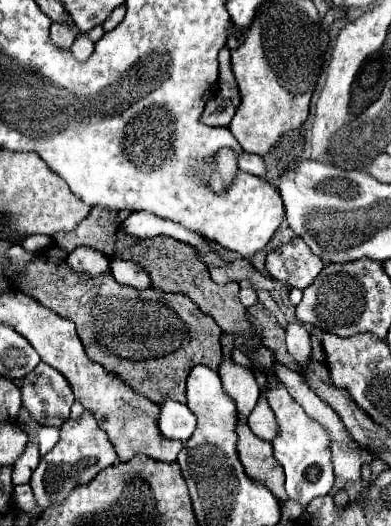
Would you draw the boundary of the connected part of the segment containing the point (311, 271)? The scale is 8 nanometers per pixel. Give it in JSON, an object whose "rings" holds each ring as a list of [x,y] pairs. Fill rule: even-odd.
{"rings":[[[295,237],[267,255],[265,269],[269,277],[281,281],[289,289],[305,289],[323,269],[323,261],[311,253],[301,237]]]}

